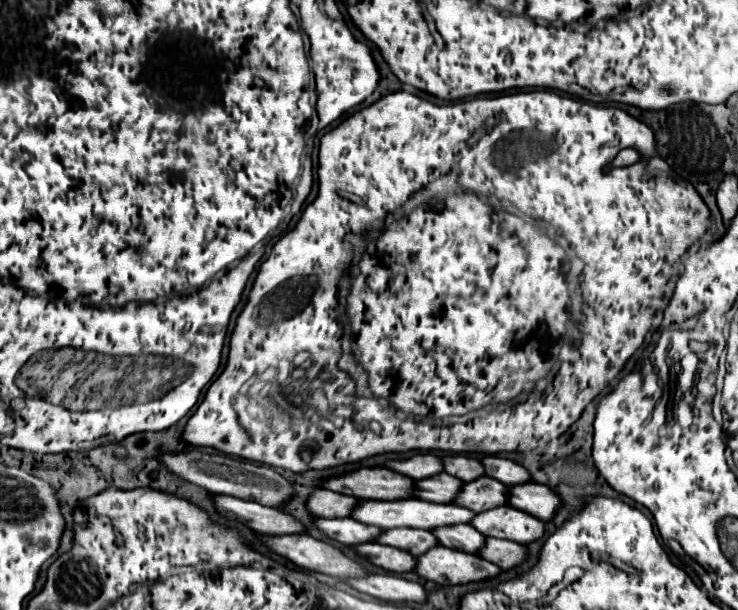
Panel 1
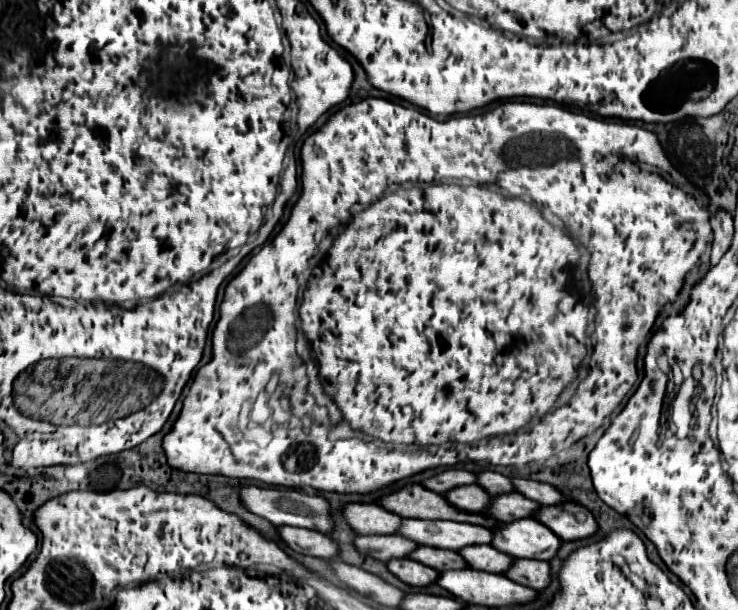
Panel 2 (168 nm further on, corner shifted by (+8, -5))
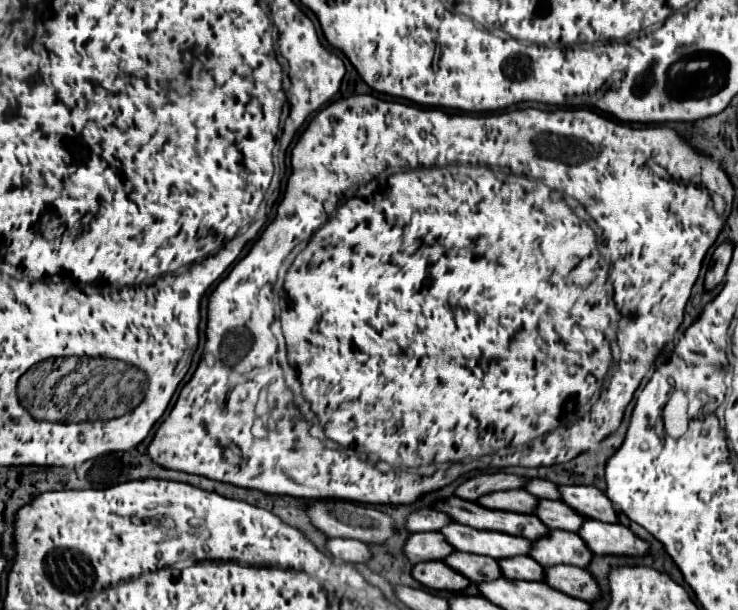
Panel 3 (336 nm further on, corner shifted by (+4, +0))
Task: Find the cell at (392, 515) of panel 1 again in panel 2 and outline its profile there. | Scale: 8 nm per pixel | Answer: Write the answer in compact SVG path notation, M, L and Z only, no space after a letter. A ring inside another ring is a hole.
M402 518L400 530L396 534L410 538L416 544L448 548L448 550L460 550L470 544L490 544L492 540L490 530L482 526L472 526L464 522L444 522L444 520L432 522L418 518Z

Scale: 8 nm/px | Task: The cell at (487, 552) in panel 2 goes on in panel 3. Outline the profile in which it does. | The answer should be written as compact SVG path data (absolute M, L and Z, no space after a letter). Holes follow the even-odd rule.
M510 557L498 561L504 577L522 579L522 581L544 581L544 567L532 557Z

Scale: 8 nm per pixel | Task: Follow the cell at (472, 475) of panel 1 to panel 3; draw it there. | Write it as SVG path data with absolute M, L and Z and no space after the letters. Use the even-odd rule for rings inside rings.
M532 479L526 487L528 493L540 497L540 499L560 499L560 491L558 491L558 485L552 483L552 481L546 481L546 479Z

